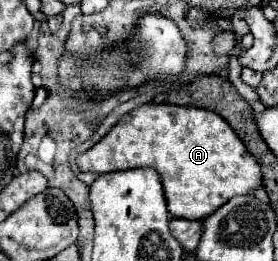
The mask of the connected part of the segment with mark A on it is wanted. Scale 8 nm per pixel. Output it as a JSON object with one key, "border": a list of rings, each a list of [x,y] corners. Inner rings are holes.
{"border":[[[173,104],[139,106],[127,116],[123,116],[119,124],[113,126],[109,134],[105,134],[93,148],[79,154],[75,162],[81,172],[95,172],[95,174],[151,166],[161,176],[169,212],[171,216],[177,218],[195,218],[195,220],[207,218],[233,196],[253,194],[253,188],[261,186],[261,168],[255,162],[255,158],[247,154],[243,142],[237,138],[231,126],[215,112],[191,106],[173,106]]]}

